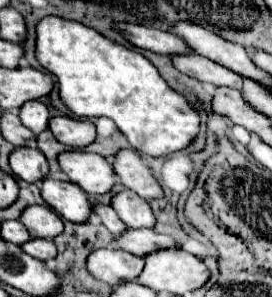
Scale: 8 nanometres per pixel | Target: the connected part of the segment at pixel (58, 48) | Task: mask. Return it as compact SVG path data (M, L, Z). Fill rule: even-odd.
M45 17L37 25L37 61L57 77L63 103L77 117L109 117L115 121L119 131L127 137L131 147L151 157L163 157L181 149L187 149L199 135L199 113L189 105L185 95L177 93L167 85L159 71L137 51L131 51L95 29L89 29L77 21L61 17Z

